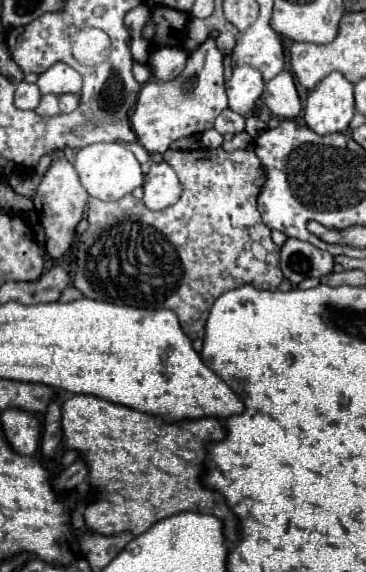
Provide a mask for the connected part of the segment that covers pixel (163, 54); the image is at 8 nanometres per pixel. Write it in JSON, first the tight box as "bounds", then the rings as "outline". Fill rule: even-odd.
{"bounds":[149,46,187,80],"outline":[[[167,46],[155,50],[155,54],[151,54],[151,58],[149,58],[151,72],[157,80],[177,78],[181,74],[181,70],[185,68],[185,62],[187,62],[185,50],[179,50],[179,48],[167,50]]]}

